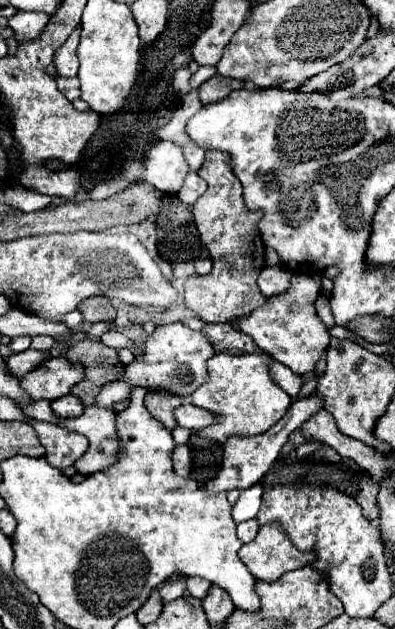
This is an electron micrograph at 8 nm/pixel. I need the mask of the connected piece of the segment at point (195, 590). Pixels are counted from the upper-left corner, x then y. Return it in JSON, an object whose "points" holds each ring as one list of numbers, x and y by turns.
{"points":[[187,578,187,590,191,592,191,596,203,600,209,594,211,584,207,580,203,580,203,578]]}

